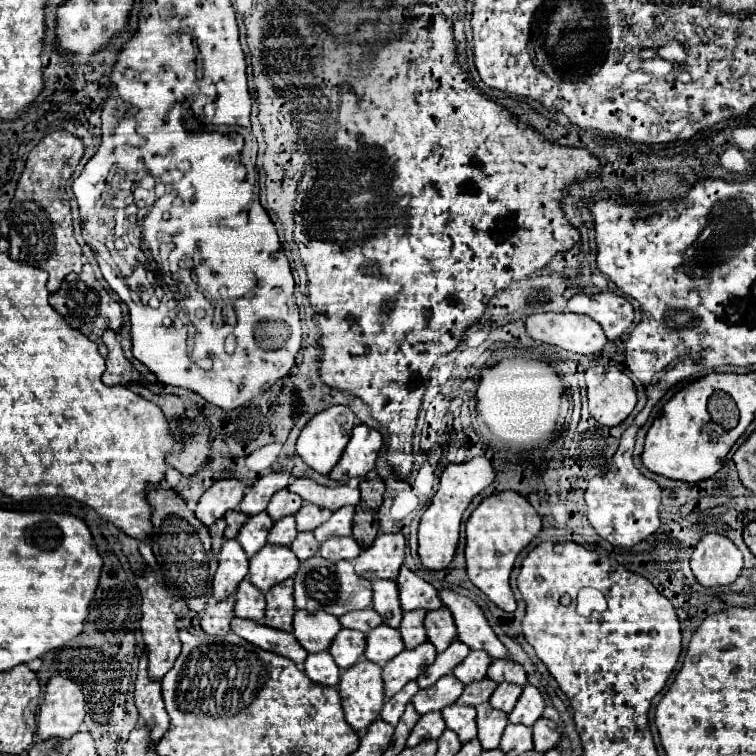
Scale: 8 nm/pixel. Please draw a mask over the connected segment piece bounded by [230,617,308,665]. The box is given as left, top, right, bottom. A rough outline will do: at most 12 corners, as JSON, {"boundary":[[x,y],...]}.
{"boundary":[[232,619],[238,637],[302,665],[306,655],[294,633],[250,619]]}

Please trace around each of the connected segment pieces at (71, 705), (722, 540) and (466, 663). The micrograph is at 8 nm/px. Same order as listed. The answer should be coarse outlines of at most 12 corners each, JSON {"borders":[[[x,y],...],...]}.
{"borders":[[[52,675],[38,715],[38,737],[68,739],[86,701],[76,683]],[[704,535],[690,559],[704,587],[730,585],[740,549],[724,535]],[[484,651],[470,655],[454,669],[464,683],[480,681],[490,667]]]}

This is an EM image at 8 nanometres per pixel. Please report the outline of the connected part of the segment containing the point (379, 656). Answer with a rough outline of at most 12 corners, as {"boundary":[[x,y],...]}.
{"boundary":[[382,623],[366,635],[364,657],[384,665],[404,645],[398,629]]}

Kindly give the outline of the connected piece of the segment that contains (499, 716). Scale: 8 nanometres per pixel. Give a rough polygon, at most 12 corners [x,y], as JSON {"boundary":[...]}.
{"boundary":[[490,703],[476,707],[478,739],[484,749],[496,749],[508,715]]}

